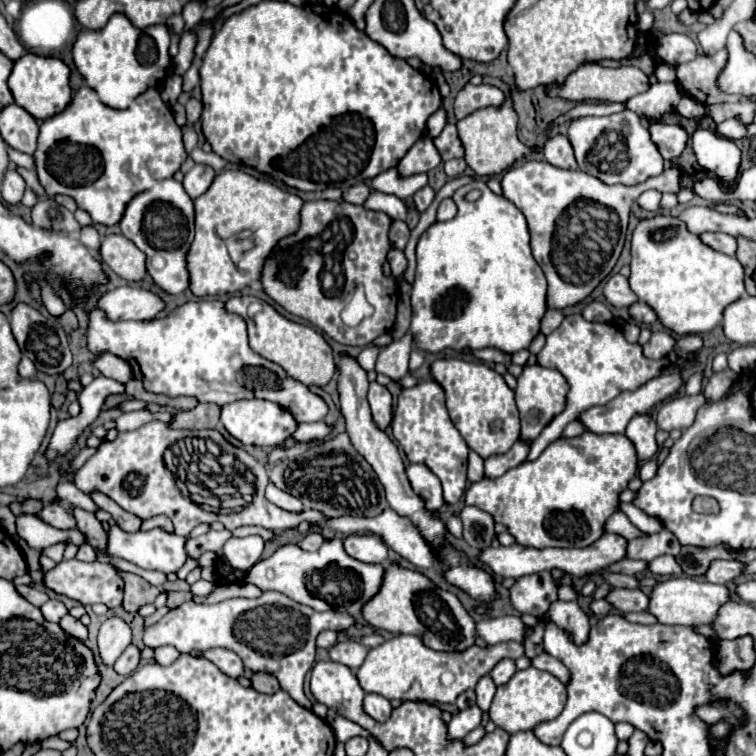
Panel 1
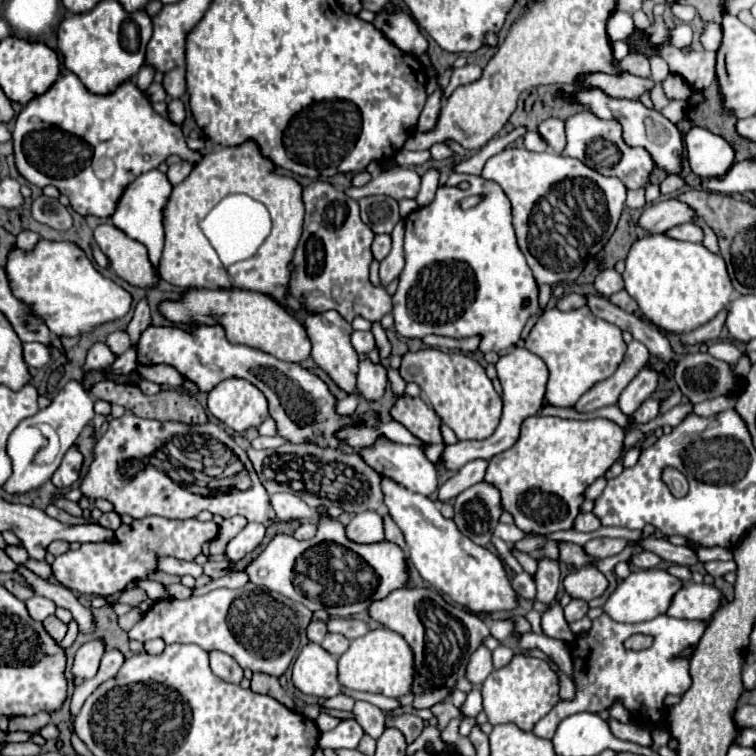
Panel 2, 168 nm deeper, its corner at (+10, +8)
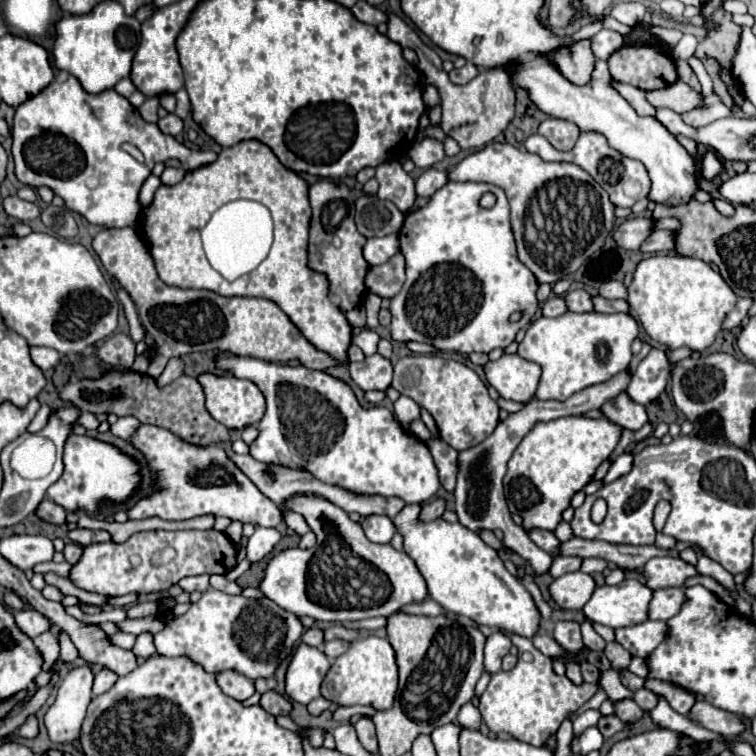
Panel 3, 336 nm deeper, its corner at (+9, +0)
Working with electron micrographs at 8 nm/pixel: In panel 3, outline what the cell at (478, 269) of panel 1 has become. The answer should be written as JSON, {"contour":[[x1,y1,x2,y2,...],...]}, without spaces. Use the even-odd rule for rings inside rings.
{"contour":[[447,182,441,190,437,190,437,192,431,196,431,200,429,200,427,206,411,212,411,214,405,218,403,228,401,228,401,232,399,232,399,242,401,242,401,252,403,252,403,256,405,256,405,260,407,260,407,280,405,280,405,284,403,284,403,290,401,290,397,296,391,298,391,306,389,306,389,312,391,312,391,316,393,316,393,322,391,322,391,338,393,338,395,342,403,342,403,344,405,344,405,342,411,342,411,340,413,340,413,342,433,344,433,346,437,346,437,348,443,350,443,352,451,352,451,350,453,350,453,352,461,352,461,354,471,354,471,352,489,354,489,352,495,350,495,348,507,348,507,346,515,340,517,332,519,332,521,328,527,328,527,326,531,324,535,312,539,310,539,302,537,302,537,296,535,296,535,292,537,292,537,280,535,280,535,276,531,274,531,270,517,258,515,240,513,240,513,232,511,232,511,224,509,224,509,202,507,202,505,192,503,192,499,186,493,186,493,184,477,184,477,182],[485,192,493,192,493,194,497,196,497,204,495,204,493,208,489,208,489,210,485,210,485,208,479,206,479,198,481,198],[517,310,523,312,523,318,521,318,521,322,511,324,511,322,509,322,509,316,511,316,513,312,517,312]]}

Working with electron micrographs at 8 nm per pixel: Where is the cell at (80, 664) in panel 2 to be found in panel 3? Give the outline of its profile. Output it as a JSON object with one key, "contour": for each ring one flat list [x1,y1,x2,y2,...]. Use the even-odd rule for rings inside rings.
{"contour":[[89,664,69,670,63,678,57,700,45,714,45,726,53,742,71,742,79,738,79,728,85,718,85,710,91,702,93,670]]}

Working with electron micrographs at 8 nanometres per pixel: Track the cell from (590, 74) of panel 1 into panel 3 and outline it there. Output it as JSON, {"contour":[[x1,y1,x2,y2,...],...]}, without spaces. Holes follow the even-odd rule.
{"contour":[[675,82,659,90,649,90,645,92,645,98,655,108,671,108,677,114,693,110,701,102,701,96,683,82]]}

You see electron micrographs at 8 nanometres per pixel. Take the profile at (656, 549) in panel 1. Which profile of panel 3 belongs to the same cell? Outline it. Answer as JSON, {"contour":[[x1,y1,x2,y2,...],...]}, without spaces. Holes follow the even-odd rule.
{"contour":[[557,556,557,558,553,558,553,566,551,566,549,574,559,578,563,574,577,572,581,568,581,562,583,562,583,558,579,558,579,556]]}

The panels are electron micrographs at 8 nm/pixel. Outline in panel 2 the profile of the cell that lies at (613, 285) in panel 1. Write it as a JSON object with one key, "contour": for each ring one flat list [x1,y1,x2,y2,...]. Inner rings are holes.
{"contour":[[610,268,610,270,604,270,604,272,600,272,596,276,594,288,598,290,598,294,602,294,602,296,608,298,614,292,620,292,624,288,624,280,622,280,622,276,614,268]]}

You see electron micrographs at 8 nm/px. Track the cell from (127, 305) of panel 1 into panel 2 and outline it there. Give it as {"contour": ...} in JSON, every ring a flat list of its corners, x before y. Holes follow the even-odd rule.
{"contour":[[42,238,32,250,14,246,8,252,6,276,14,296,28,304,34,316,38,316,58,338,80,336,92,332,92,328,100,324,120,320,132,304,132,296,110,278,104,278,76,242]]}

